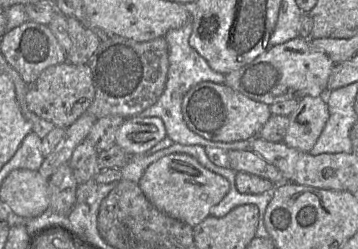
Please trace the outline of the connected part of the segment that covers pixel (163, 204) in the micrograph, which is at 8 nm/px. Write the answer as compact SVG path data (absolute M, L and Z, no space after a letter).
M173 153L152 163L139 183L149 202L160 212L194 227L210 216L211 209L228 193L229 181L188 154Z

